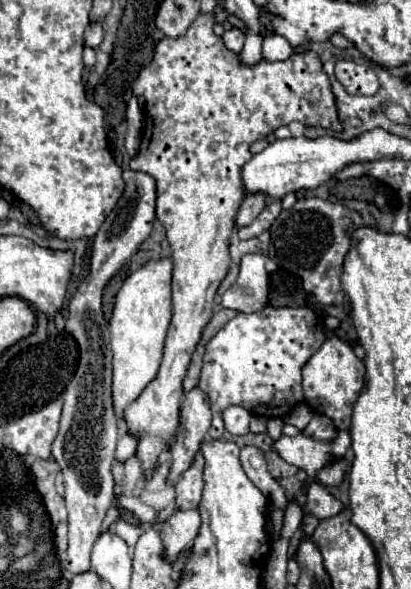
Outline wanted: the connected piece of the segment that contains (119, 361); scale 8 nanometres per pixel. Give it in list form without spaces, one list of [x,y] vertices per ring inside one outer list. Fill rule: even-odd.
[[[171,258],[147,260],[135,272],[131,272],[119,288],[109,320],[113,352],[113,408],[119,422],[123,420],[125,408],[137,400],[137,396],[141,396],[141,392],[159,372],[171,316]]]

